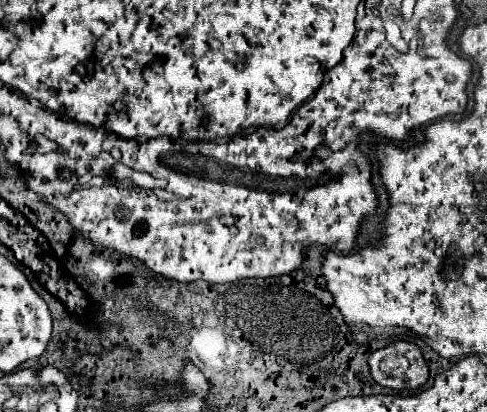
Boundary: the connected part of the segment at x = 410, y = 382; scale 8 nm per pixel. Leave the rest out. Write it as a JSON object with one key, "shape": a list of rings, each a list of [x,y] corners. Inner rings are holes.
{"shape":[[[393,342],[369,356],[369,366],[371,366],[371,376],[377,384],[393,390],[417,390],[421,388],[427,378],[429,378],[429,368],[421,356],[421,350],[413,342]],[[387,356],[405,356],[409,362],[409,368],[381,368],[381,362]],[[391,372],[391,374],[389,374]]]}

